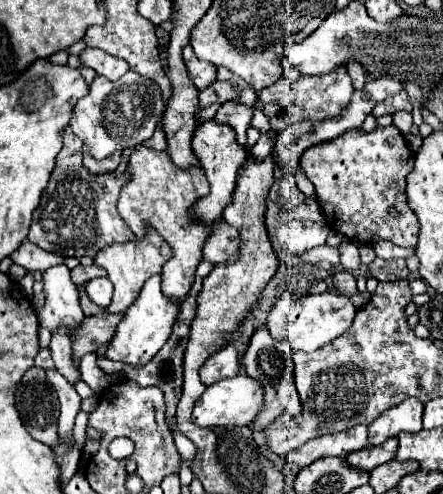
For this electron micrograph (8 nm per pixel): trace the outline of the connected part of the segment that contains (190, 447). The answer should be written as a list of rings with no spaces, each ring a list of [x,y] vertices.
[[[172,420],[172,424],[174,424],[172,436],[174,436],[174,442],[176,442],[176,446],[178,446],[178,452],[180,452],[182,460],[186,462],[186,466],[192,468],[192,462],[194,462],[194,456],[196,456],[196,446],[194,446],[186,436],[182,436],[180,430],[176,430],[176,422],[174,422],[174,420]]]

